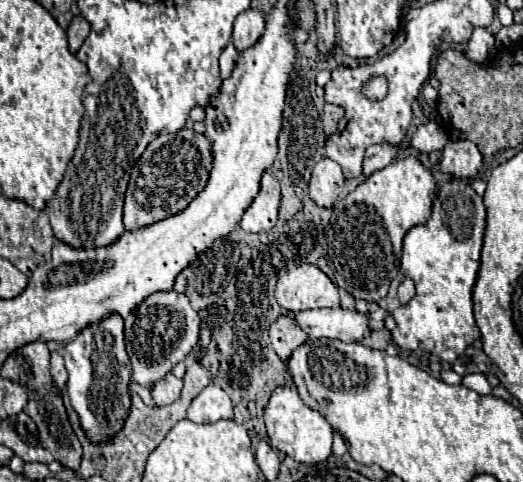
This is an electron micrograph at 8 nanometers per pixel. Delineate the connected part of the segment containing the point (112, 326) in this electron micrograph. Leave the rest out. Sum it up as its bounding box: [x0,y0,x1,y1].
[62,313,130,443]

